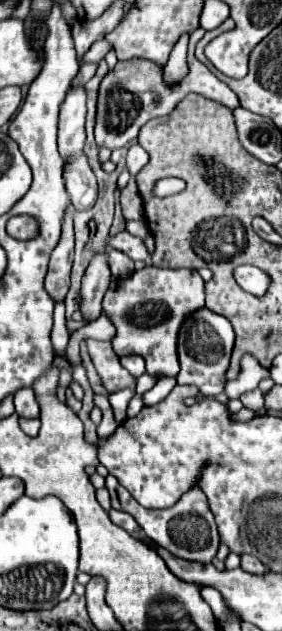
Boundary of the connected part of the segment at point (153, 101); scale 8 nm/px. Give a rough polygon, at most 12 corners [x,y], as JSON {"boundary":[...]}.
{"boundary":[[189,40],[187,76],[163,80],[163,66],[117,62],[99,86],[95,142],[115,150],[189,94],[227,108],[239,100]]}

